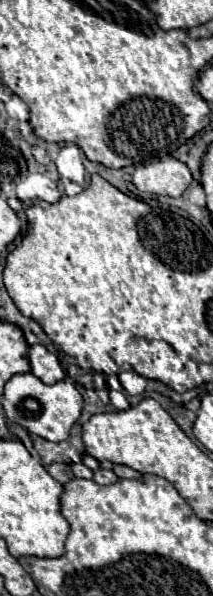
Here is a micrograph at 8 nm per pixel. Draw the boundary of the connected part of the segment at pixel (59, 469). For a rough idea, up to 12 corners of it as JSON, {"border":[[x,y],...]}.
{"border":[[52,463],[48,473],[58,483],[68,483],[74,475],[64,463]]}

